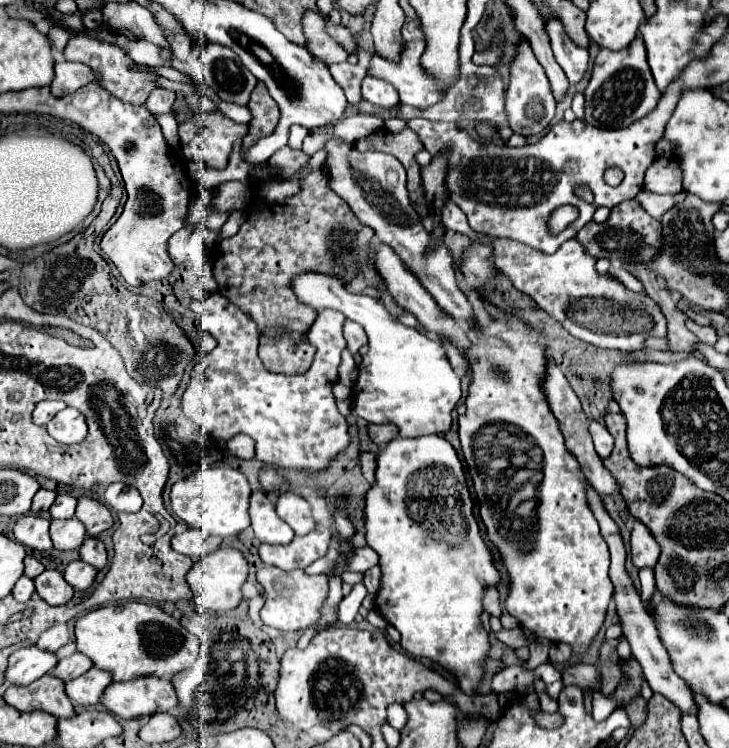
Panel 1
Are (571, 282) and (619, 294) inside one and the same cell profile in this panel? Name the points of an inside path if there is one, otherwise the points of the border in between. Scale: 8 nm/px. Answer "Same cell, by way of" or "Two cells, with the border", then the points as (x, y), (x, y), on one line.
Same cell, by way of (570, 285)

